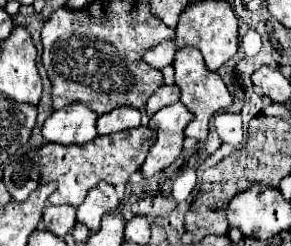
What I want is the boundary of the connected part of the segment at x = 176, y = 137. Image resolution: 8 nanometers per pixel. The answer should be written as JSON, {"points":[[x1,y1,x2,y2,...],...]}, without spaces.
{"points":[[182,103,164,107,150,119,148,129,156,133,156,139,140,169,142,177,154,177,156,173,164,171,182,153,184,127,190,121,192,121,192,115]]}

